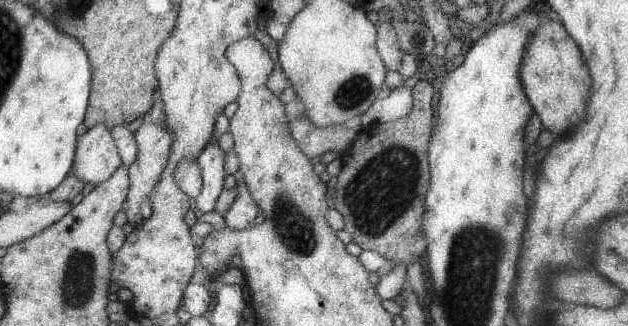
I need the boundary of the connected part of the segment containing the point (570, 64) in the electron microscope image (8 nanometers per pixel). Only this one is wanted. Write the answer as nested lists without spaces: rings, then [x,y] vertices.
[[[543,17],[538,28],[530,33],[520,60],[518,76],[534,114],[540,118],[546,130],[560,134],[580,122],[580,114],[584,114],[584,102],[588,96],[588,72],[580,60],[576,44],[572,38],[568,38],[558,22]]]

